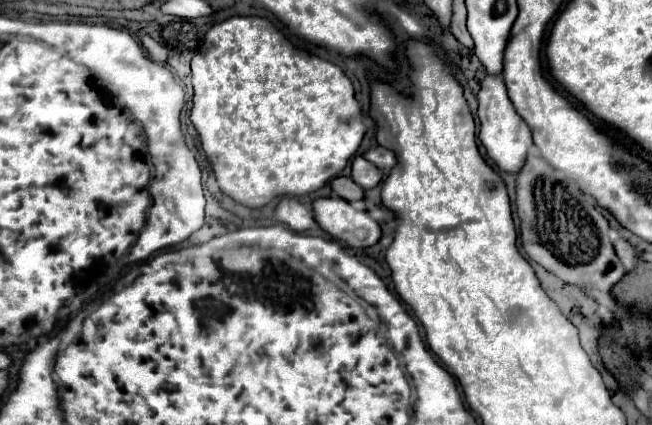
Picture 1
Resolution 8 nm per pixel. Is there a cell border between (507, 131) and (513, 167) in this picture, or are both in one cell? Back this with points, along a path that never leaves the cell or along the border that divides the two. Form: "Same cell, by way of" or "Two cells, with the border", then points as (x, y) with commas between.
Same cell, by way of (508, 149)

